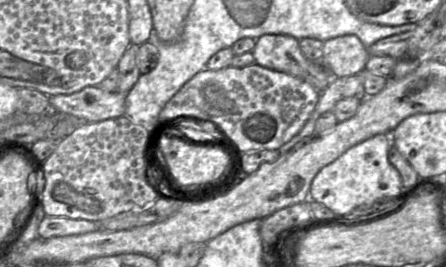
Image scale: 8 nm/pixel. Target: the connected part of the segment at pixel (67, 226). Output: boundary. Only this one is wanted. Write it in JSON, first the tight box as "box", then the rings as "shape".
{"box":[38,216,101,239],"shape":[[[45,216],[38,227],[38,234],[44,239],[85,234],[99,230],[101,222]]]}

